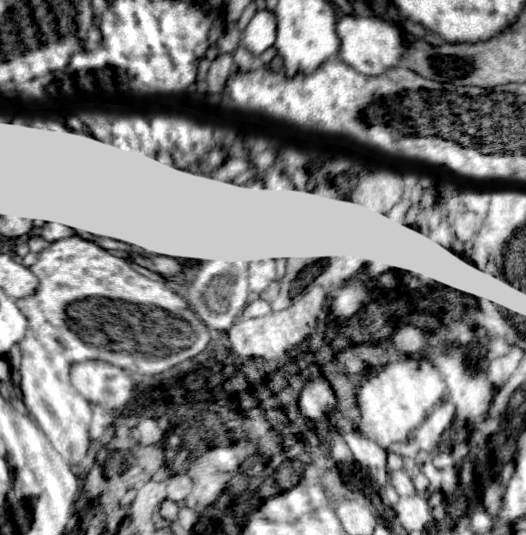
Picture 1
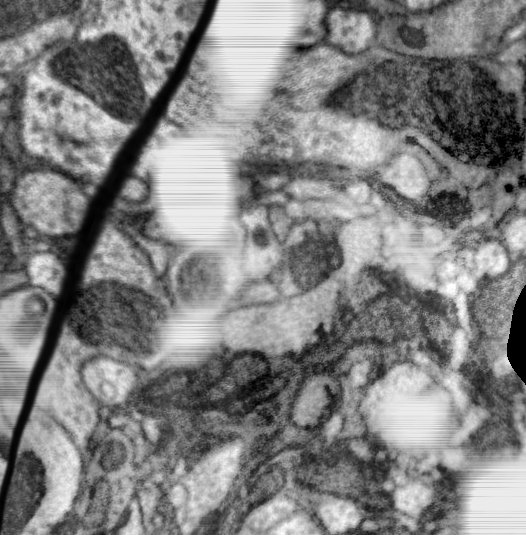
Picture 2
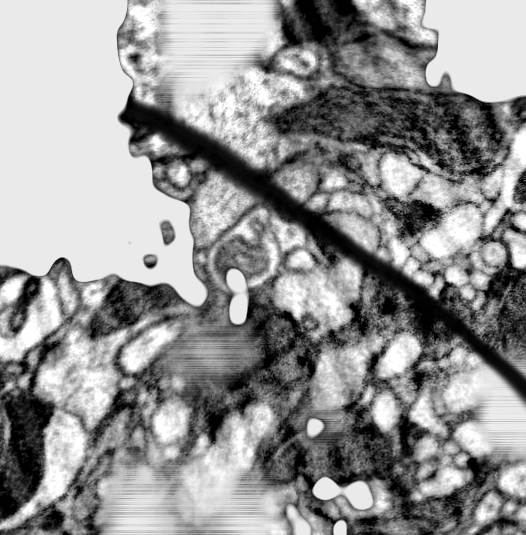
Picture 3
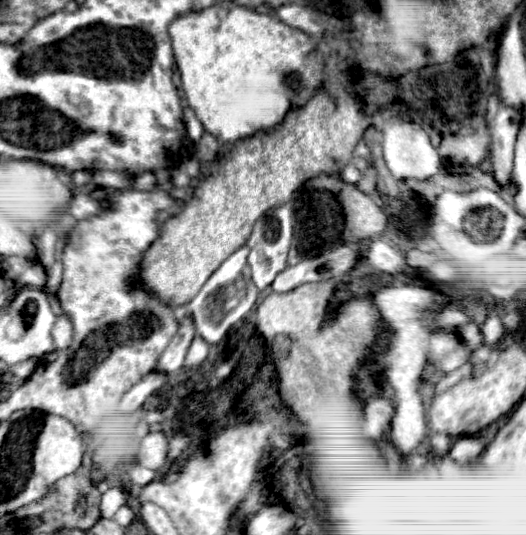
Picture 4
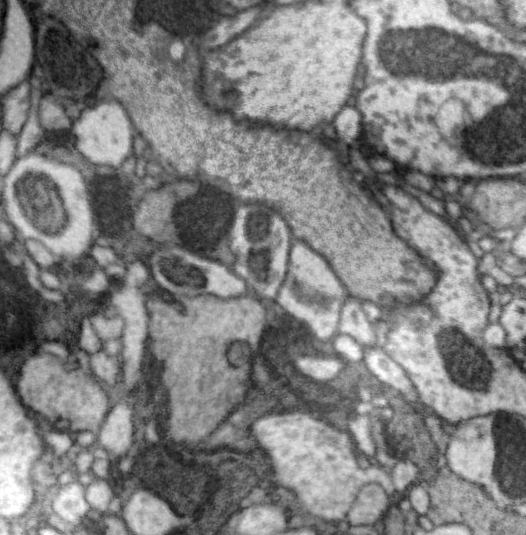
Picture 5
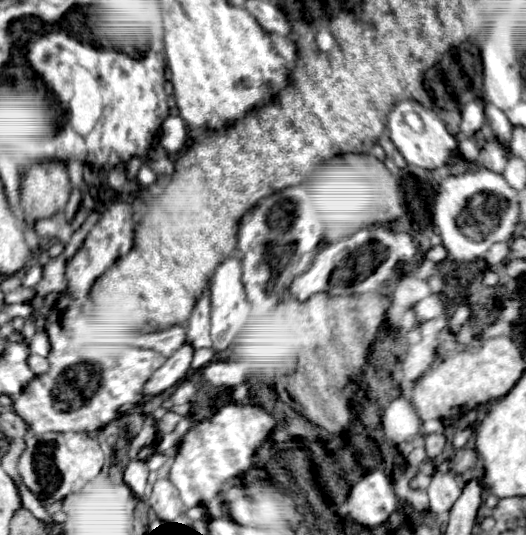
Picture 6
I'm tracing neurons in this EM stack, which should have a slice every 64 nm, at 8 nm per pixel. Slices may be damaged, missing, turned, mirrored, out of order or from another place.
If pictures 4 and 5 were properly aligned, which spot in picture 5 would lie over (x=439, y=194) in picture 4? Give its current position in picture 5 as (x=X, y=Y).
(x=77, y=174)

